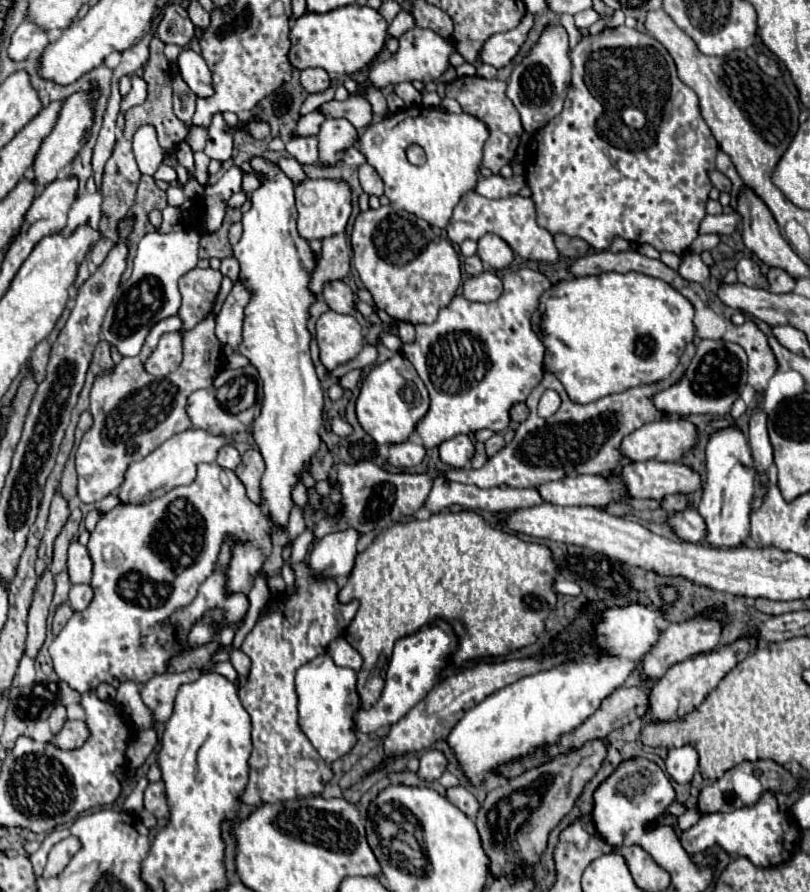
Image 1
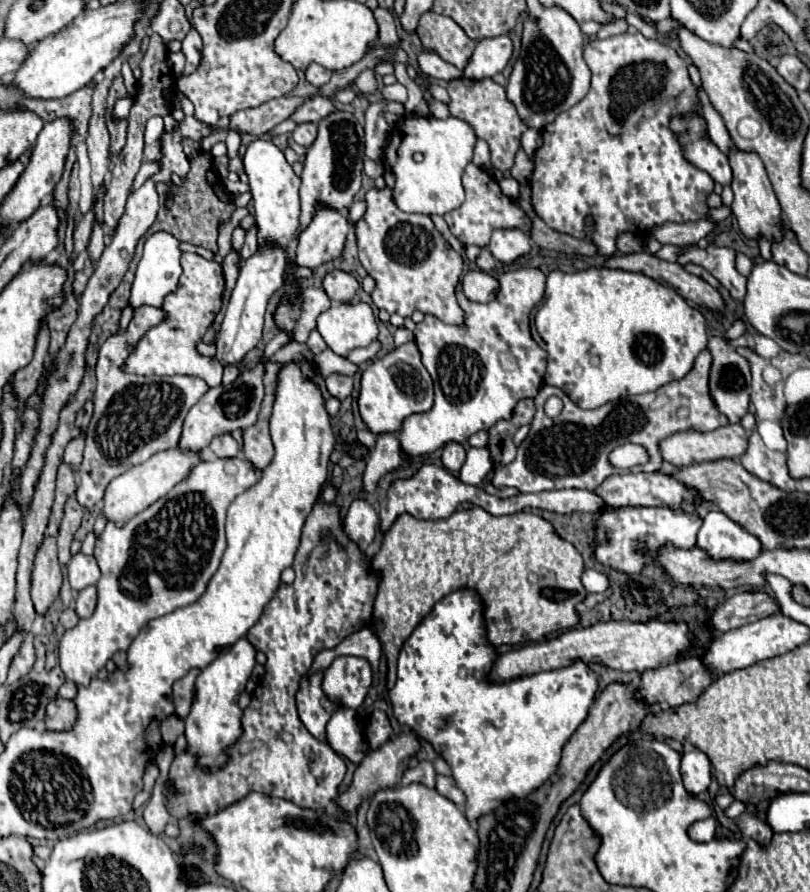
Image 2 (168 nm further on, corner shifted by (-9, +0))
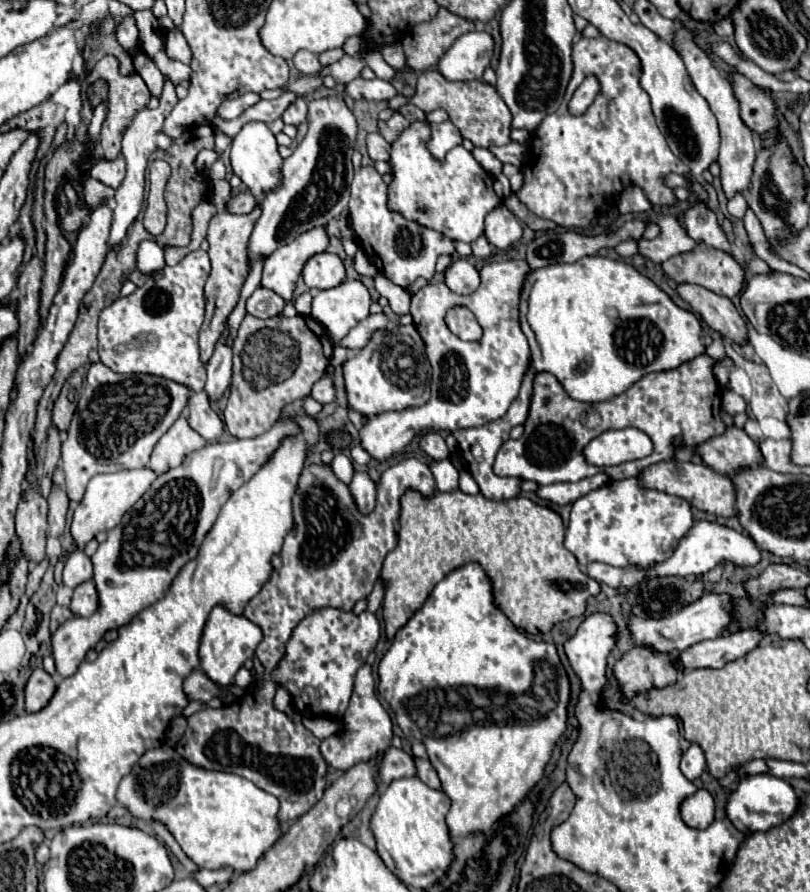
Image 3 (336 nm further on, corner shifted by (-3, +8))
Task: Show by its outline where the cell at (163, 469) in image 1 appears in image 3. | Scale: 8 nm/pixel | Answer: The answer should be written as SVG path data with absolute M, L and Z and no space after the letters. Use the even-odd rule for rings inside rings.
M137 468L137 470L121 470L117 474L97 474L91 478L87 492L79 504L79 508L73 514L71 522L71 536L77 546L77 550L83 550L89 540L97 536L101 530L111 530L121 522L121 516L145 494L145 490L151 486L151 482L157 478L147 468Z

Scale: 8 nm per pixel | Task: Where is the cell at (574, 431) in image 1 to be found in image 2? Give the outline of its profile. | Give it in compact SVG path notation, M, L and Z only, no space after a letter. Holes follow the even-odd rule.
M707 350L699 352L695 364L687 376L675 380L655 392L639 394L639 396L623 396L617 402L609 402L595 410L583 410L569 400L569 396L555 386L543 386L535 398L535 418L531 422L531 430L527 438L517 448L517 456L511 464L495 468L491 484L493 486L515 486L519 492L543 492L543 490L559 490L559 488L581 488L593 490L611 474L619 474L615 466L609 462L609 454L625 444L637 442L647 454L649 462L635 466L633 472L657 472L661 466L659 442L681 430L715 430L729 420L715 410L711 396L707 394L707 370L711 366L711 354ZM549 396L559 396L565 404L563 412L557 418L547 418L543 412L543 404Z

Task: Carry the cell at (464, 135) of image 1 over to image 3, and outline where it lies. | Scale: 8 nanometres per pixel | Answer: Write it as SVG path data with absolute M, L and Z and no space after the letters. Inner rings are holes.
M447 120L441 124L431 124L433 128L433 136L429 142L429 150L435 158L443 158L453 146L461 144L461 132Z

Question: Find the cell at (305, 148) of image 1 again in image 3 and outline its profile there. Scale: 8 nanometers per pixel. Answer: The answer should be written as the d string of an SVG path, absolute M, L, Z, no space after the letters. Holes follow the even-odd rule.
M297 98L295 102L289 104L289 108L283 112L281 120L285 124L301 124L307 120L307 102L305 98Z

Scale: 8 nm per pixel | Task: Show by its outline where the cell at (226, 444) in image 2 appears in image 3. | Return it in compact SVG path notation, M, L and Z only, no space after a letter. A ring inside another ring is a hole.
M191 392L187 400L187 412L189 426L199 432L205 440L219 440L223 436L223 422L215 414L215 410L209 404L209 398L205 392Z

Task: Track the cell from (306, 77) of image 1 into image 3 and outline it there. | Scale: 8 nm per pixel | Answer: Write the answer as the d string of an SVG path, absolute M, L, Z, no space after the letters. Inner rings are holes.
M299 50L299 52L293 56L293 64L295 64L295 68L297 68L301 74L309 74L309 76L317 76L319 70L321 70L321 64L319 64L319 60L317 60L317 54L307 52L307 50Z

